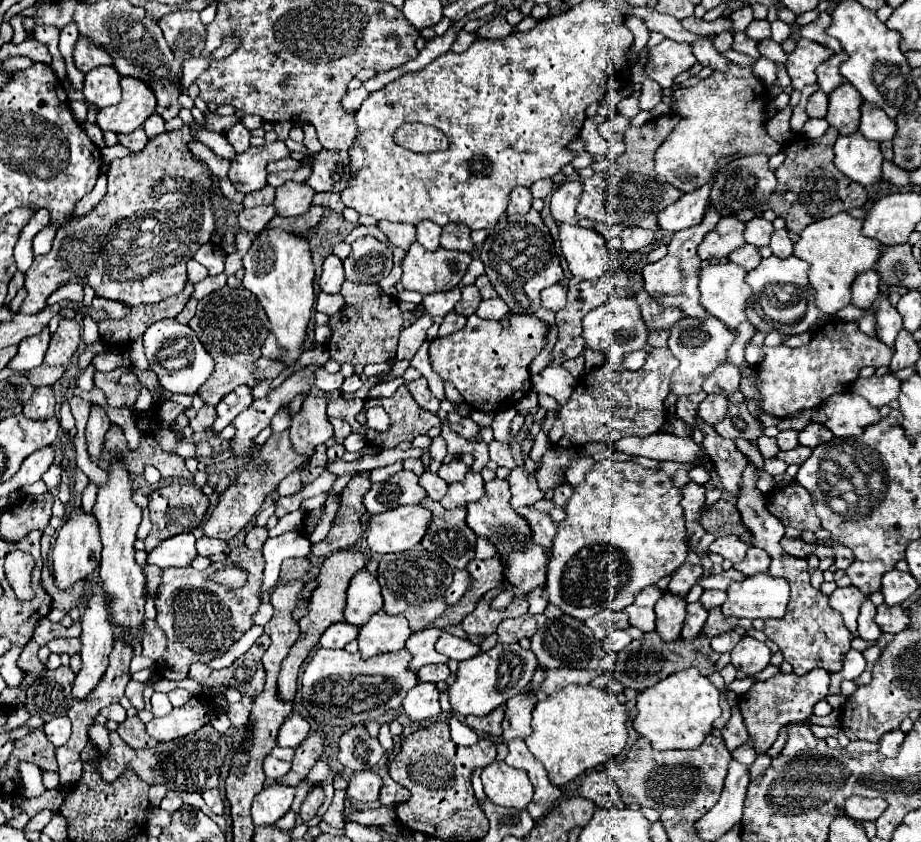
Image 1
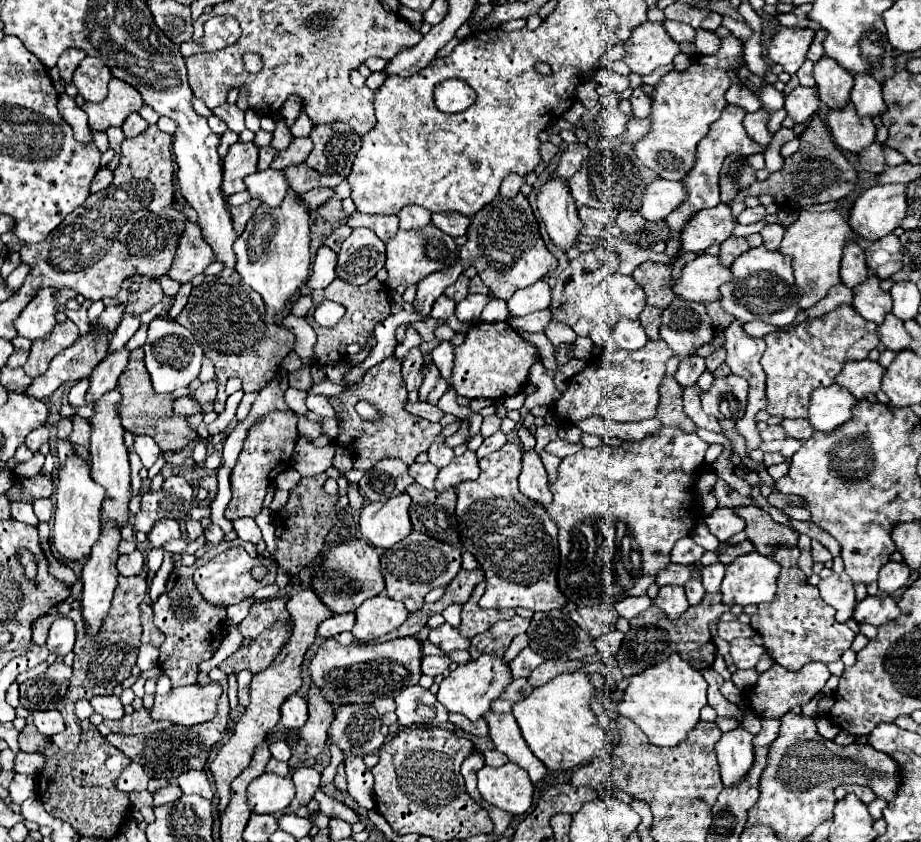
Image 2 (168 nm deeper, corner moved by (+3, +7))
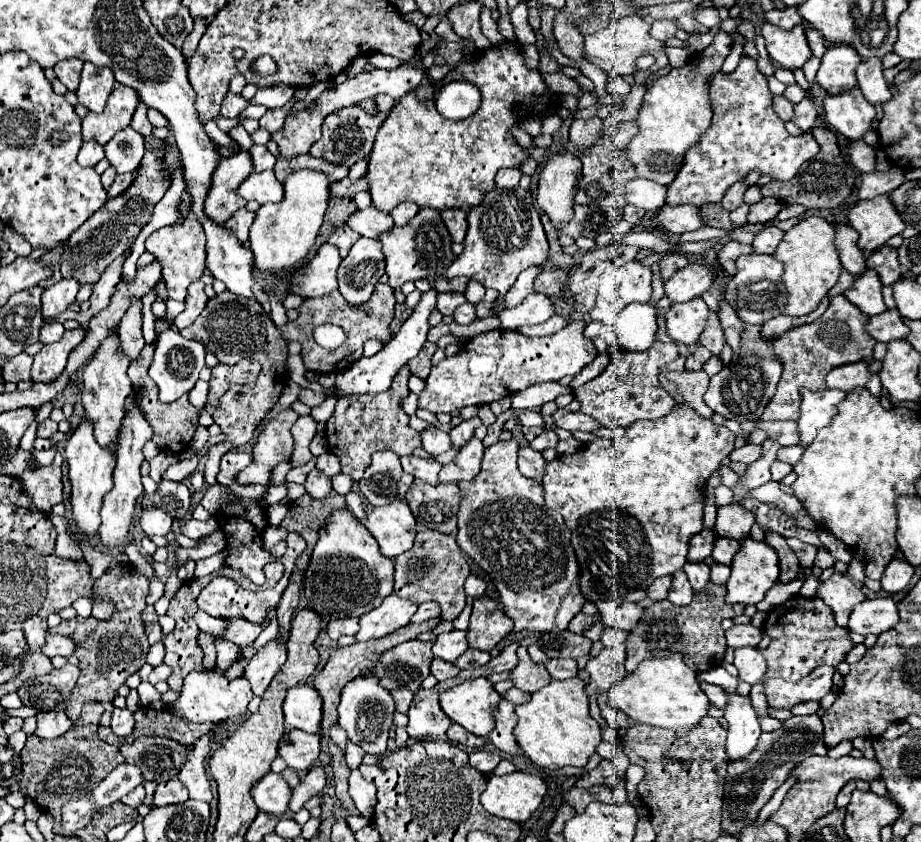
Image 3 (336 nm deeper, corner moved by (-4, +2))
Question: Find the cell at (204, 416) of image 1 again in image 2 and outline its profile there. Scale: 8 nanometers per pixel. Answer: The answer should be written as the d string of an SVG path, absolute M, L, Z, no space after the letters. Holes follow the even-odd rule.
M212 380L212 382L202 384L202 386L194 392L194 396L192 396L192 398L200 404L202 414L212 412L212 404L214 404L214 398L216 398L216 382Z

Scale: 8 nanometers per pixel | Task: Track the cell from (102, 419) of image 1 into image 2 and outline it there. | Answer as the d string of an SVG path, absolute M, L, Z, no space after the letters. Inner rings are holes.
M126 348L118 350L116 354L106 356L90 374L90 388L86 392L86 404L94 404L96 400L100 400L106 392L110 392L112 388L116 388L116 380L120 376L120 372L124 370L124 366L128 364L128 352Z

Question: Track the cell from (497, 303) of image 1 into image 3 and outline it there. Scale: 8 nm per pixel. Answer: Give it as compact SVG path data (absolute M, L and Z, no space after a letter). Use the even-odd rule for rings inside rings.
M471 303L459 305L453 313L453 319L455 319L455 323L461 323L461 325L467 325L467 323L475 321L475 307Z

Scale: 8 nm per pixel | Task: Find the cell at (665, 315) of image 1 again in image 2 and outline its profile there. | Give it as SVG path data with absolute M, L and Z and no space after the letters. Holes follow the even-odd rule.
M644 262L634 270L634 280L646 292L646 304L656 308L668 308L676 298L672 290L672 268L658 262Z

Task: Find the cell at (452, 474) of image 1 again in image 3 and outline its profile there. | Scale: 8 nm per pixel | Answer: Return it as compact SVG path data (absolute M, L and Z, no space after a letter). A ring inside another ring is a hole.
M435 427L423 429L423 431L421 431L421 441L423 441L423 449L425 449L431 457L441 455L441 453L445 453L445 451L451 447L449 433L445 433L445 431L441 431L441 429L435 429Z

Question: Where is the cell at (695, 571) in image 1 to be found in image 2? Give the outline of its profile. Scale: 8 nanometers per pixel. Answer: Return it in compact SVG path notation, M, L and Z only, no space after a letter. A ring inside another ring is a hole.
M686 536L676 542L670 558L676 564L696 564L696 562L700 562L702 554L704 554L704 548L700 548L690 536Z

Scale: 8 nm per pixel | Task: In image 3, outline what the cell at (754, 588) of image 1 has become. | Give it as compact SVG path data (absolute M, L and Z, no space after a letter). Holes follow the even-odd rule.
M751 537L739 541L741 547L735 553L733 561L731 561L731 577L727 579L727 603L743 603L743 605L757 605L765 593L777 583L779 577L779 561L777 561L777 553L775 549L771 549L771 545L767 545L765 541L755 541Z

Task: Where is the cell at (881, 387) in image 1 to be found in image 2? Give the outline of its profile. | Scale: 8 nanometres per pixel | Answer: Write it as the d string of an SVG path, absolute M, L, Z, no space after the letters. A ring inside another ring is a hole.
M860 360L854 364L846 364L840 376L836 378L836 384L850 390L850 394L856 400L864 400L866 394L880 392L882 378L884 378L884 368L878 362Z

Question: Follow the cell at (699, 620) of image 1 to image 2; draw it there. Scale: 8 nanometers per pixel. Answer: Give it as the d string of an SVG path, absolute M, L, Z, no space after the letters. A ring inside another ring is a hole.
M692 576L692 580L684 586L684 590L686 590L686 598L688 598L688 602L690 602L690 606L696 606L696 604L700 604L702 602L702 598L704 598L704 588L702 588L702 582L700 582L700 576Z

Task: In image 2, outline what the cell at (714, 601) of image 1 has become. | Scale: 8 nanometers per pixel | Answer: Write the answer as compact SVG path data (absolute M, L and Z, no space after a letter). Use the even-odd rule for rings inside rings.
M712 564L712 566L704 566L704 572L702 572L702 584L706 588L706 592L710 594L716 594L720 592L720 584L722 584L722 578L724 578L724 570L726 566L724 564Z

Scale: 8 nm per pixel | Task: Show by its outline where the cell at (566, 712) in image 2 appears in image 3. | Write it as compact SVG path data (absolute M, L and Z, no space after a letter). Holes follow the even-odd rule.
M577 677L563 681L551 679L543 689L531 695L529 703L517 705L515 715L517 715L515 739L523 755L527 755L537 767L547 769L557 769L565 765L583 767L601 741L601 729L597 721L589 715L585 683Z

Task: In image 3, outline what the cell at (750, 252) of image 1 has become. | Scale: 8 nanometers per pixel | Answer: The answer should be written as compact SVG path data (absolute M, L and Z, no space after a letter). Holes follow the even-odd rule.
M729 241L723 245L723 249L719 251L719 263L723 265L723 269L729 273L729 275L735 275L735 259L739 255L749 255L753 253L753 247L751 245L745 245L745 243L737 243L737 241Z

